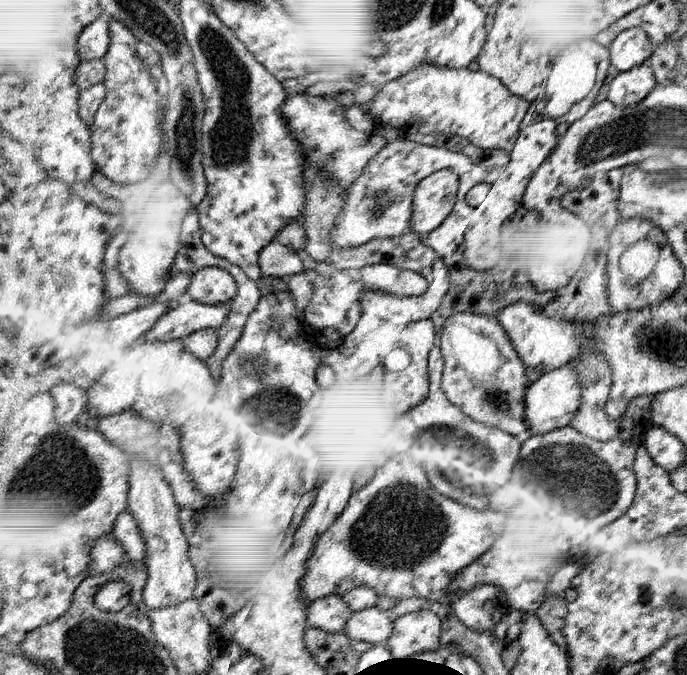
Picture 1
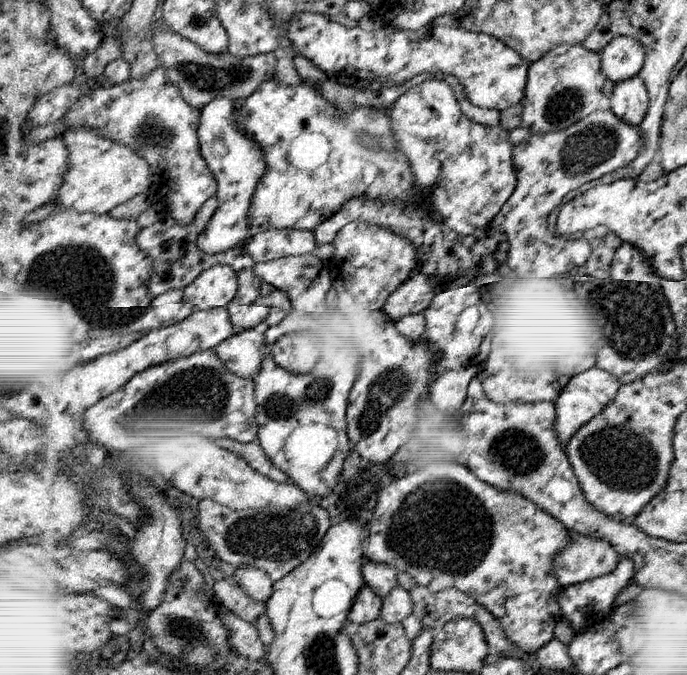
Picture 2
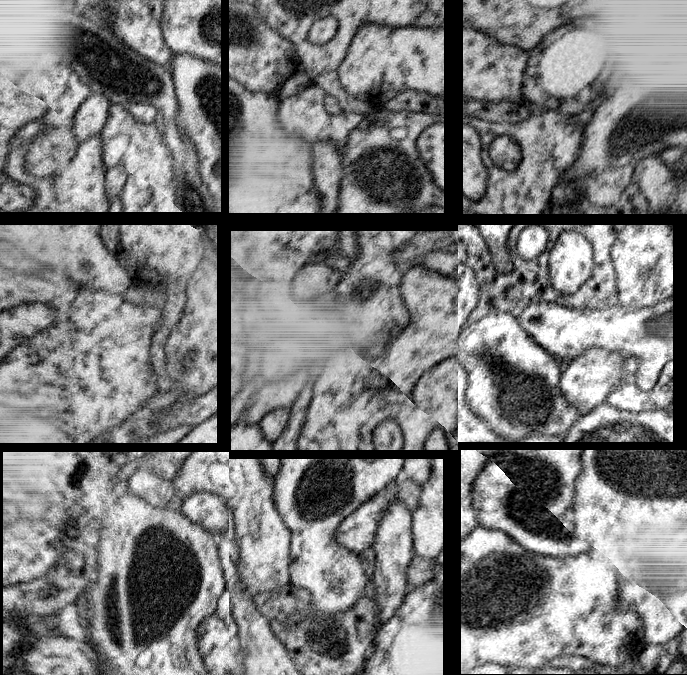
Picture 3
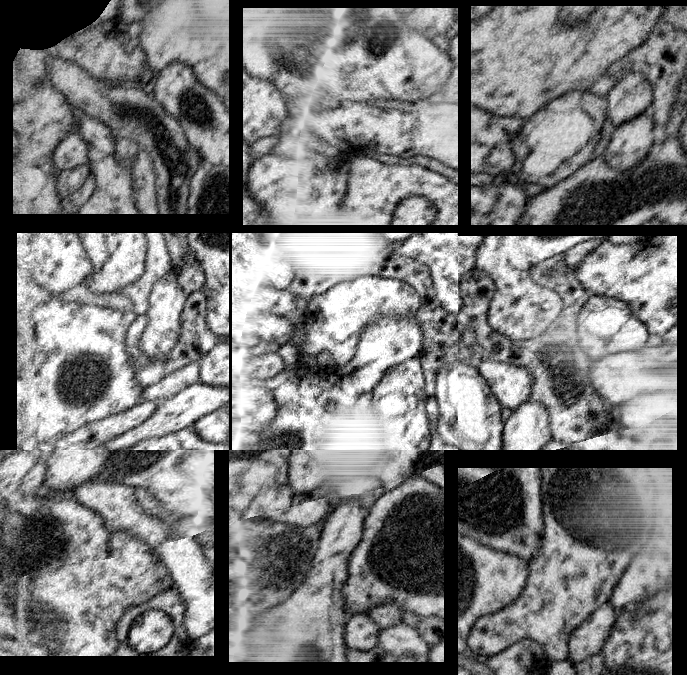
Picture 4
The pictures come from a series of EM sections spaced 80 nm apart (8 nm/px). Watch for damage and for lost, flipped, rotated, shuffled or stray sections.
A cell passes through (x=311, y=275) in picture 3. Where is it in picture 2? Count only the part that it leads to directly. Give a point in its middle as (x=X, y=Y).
(x=284, y=243)

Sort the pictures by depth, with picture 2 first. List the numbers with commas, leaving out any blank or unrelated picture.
2, 4, 1, 3

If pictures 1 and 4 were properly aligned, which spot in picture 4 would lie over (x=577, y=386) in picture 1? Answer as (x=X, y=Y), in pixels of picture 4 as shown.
(x=551, y=407)

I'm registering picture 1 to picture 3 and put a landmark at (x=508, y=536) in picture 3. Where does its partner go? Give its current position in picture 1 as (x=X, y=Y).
(x=423, y=473)

